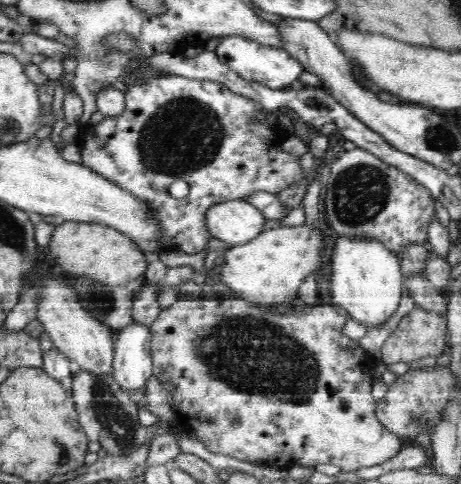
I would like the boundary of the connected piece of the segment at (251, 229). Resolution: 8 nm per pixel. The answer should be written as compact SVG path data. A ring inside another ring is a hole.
M247 200L228 201L208 212L211 233L232 247L248 244L266 232L267 220L268 216Z

